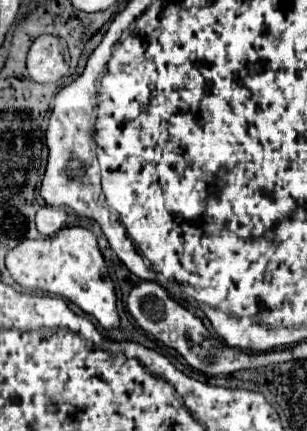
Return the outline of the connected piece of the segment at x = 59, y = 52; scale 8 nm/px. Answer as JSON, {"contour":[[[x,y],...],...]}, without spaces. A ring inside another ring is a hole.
{"contour":[[[39,35],[27,55],[27,69],[37,83],[55,83],[69,71],[63,41],[55,35]]]}

